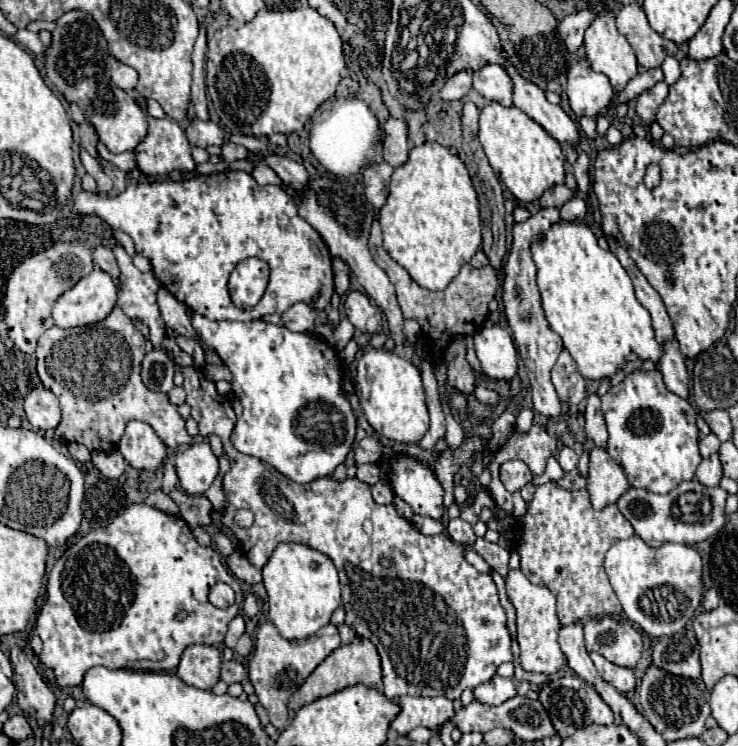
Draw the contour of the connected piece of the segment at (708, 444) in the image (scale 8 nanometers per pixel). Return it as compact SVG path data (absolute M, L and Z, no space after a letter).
M714 433L706 435L704 439L700 439L700 453L702 453L702 457L708 457L708 455L716 453L718 447L720 447L720 441L718 441L718 437Z

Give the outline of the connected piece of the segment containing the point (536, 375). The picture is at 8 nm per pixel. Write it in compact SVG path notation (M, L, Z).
M540 209L538 213L530 215L524 223L516 223L512 229L512 247L504 259L504 283L502 283L502 303L504 303L504 315L508 321L508 327L512 329L514 343L518 347L520 359L524 359L524 367L528 373L530 389L532 389L532 401L534 409L546 417L560 415L560 401L554 391L554 385L550 381L550 371L562 351L562 339L558 333L554 333L544 317L542 299L536 285L536 265L532 261L530 245L540 241L546 231L560 221L558 209Z

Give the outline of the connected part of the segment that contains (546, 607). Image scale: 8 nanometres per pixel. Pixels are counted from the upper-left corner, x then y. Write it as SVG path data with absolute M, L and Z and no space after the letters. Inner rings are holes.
M510 571L506 577L506 591L516 607L516 625L518 625L518 643L520 643L520 663L522 669L532 673L556 673L564 659L564 653L558 645L558 617L556 617L556 597L540 585L532 585L522 571Z

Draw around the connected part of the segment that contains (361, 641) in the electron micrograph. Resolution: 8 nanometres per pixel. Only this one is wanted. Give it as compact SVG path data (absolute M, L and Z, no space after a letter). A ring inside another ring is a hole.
M356 637L352 643L348 645L340 645L336 651L332 651L314 671L312 675L302 683L302 687L290 697L290 703L288 707L292 711L298 711L300 707L324 697L324 695L330 695L330 693L336 693L344 687L350 687L350 685L356 685L356 683L366 683L366 685L380 685L382 681L382 669L380 669L380 655L374 647L374 643L370 639L364 639L364 637Z

